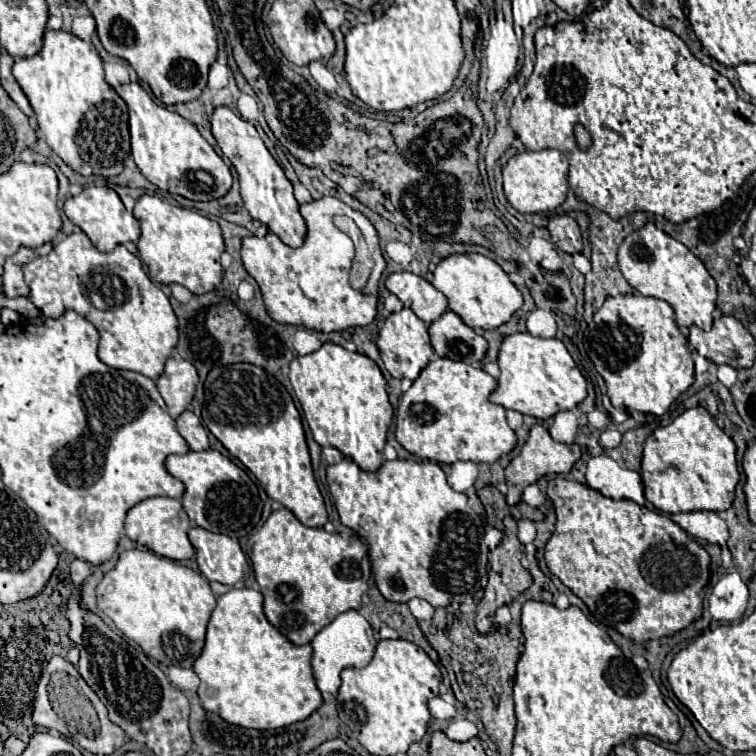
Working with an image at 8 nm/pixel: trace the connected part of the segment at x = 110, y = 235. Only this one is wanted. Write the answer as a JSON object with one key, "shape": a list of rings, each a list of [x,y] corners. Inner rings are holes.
{"shape":[[[90,186],[84,188],[78,196],[70,196],[64,202],[64,214],[84,230],[84,234],[92,240],[92,244],[102,252],[112,252],[118,244],[136,242],[140,236],[138,220],[128,212],[120,200],[120,196],[108,186]]]}

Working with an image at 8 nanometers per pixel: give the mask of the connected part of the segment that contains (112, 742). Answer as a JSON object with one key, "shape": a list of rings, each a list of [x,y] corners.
{"shape":[[[58,654],[52,656],[44,674],[40,676],[32,718],[38,726],[66,734],[76,746],[86,748],[92,754],[112,754],[126,740],[126,734],[122,732],[122,728],[118,728],[118,724],[114,724],[108,718],[106,706],[88,688],[88,684],[82,680],[78,670],[66,660],[66,656],[58,656]]]}

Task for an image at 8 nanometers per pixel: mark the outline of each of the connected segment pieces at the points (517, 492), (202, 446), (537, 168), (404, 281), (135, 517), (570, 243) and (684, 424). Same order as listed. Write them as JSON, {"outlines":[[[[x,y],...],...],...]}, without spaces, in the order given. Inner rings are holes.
{"outlines":[[[[534,424],[532,430],[530,430],[530,438],[526,440],[522,452],[506,468],[506,484],[508,484],[506,502],[508,502],[508,506],[518,504],[518,500],[522,496],[522,490],[528,484],[534,484],[538,478],[542,478],[546,474],[568,474],[578,458],[580,458],[580,446],[578,444],[554,442],[552,436],[548,434],[548,430],[542,424]]],[[[190,410],[182,412],[182,416],[176,418],[176,428],[182,434],[182,438],[188,442],[188,446],[196,452],[200,450],[208,450],[208,432],[202,426],[202,422],[198,420],[198,416]]],[[[524,150],[512,156],[502,170],[504,174],[504,194],[512,208],[520,214],[540,214],[558,208],[566,200],[568,192],[568,158],[558,150]]],[[[412,272],[390,274],[386,278],[386,288],[426,324],[440,318],[448,308],[446,296],[438,292],[428,280]]],[[[166,496],[138,502],[132,510],[128,510],[126,524],[124,524],[124,532],[130,540],[170,560],[188,560],[194,556],[194,546],[188,540],[188,530],[190,530],[190,518],[186,516],[180,500],[166,498]]],[[[562,214],[562,216],[552,216],[548,222],[548,232],[552,236],[552,242],[556,248],[560,248],[566,254],[576,254],[582,252],[580,244],[580,228],[574,218]]],[[[690,408],[646,438],[640,474],[646,500],[660,512],[722,512],[732,506],[740,480],[736,444],[718,428],[716,420],[704,408]]]]}

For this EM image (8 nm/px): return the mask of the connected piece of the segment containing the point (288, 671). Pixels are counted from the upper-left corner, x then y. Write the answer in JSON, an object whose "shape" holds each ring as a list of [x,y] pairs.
{"shape":[[[232,588],[218,598],[218,606],[208,622],[206,646],[202,656],[194,662],[194,672],[202,682],[198,696],[206,710],[218,712],[224,720],[236,726],[272,730],[306,720],[316,708],[322,706],[322,694],[312,676],[312,646],[296,646],[284,634],[280,634],[264,616],[262,600],[262,594],[252,588]]]}

